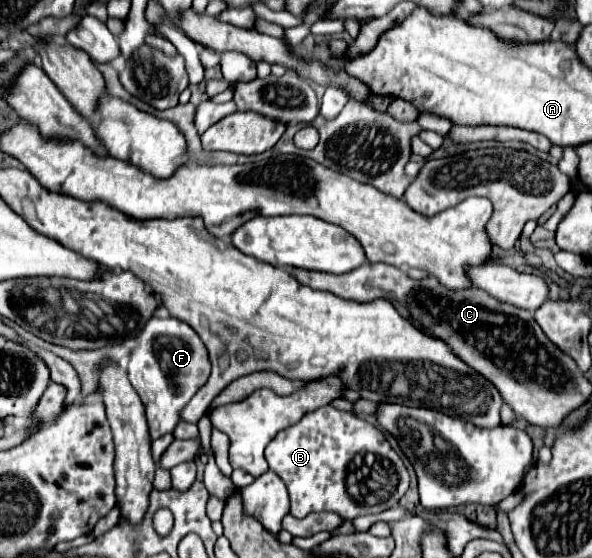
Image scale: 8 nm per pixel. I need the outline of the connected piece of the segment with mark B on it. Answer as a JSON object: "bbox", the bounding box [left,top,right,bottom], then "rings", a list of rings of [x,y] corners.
{"bbox":[266,405,410,519],"rings":[[[330,405],[280,431],[266,447],[266,461],[286,483],[294,517],[306,517],[314,511],[332,511],[342,519],[382,513],[398,505],[410,485],[400,455],[390,447],[382,431]]]}

